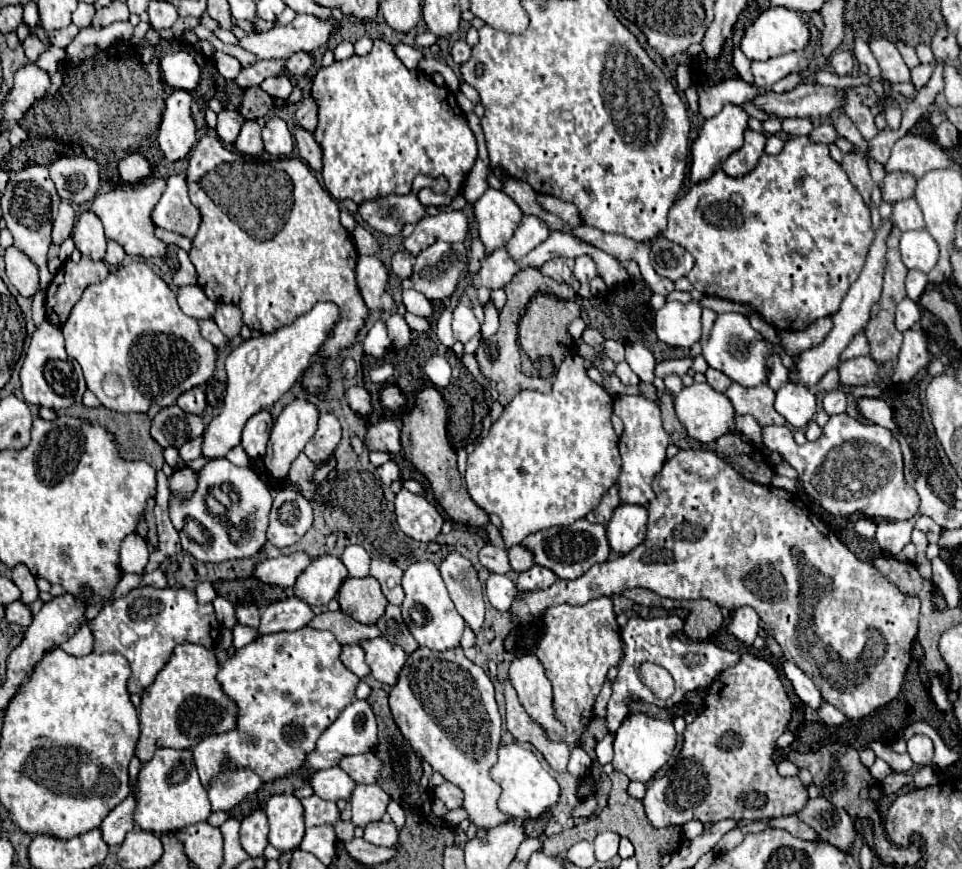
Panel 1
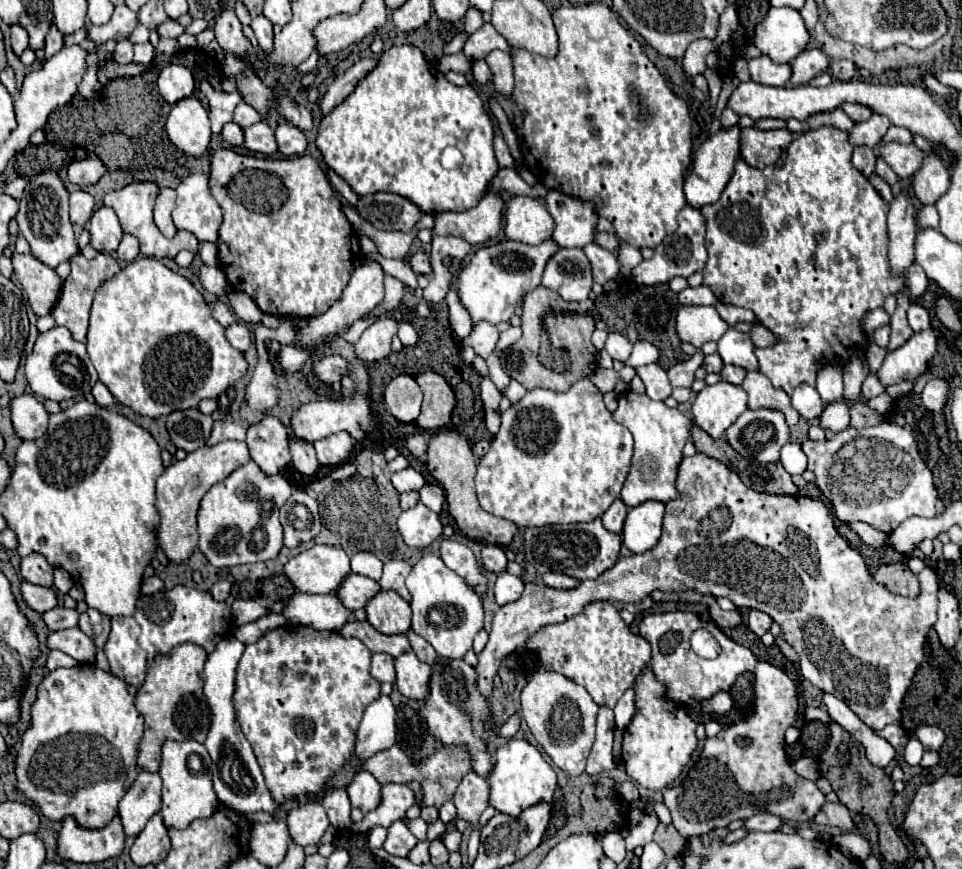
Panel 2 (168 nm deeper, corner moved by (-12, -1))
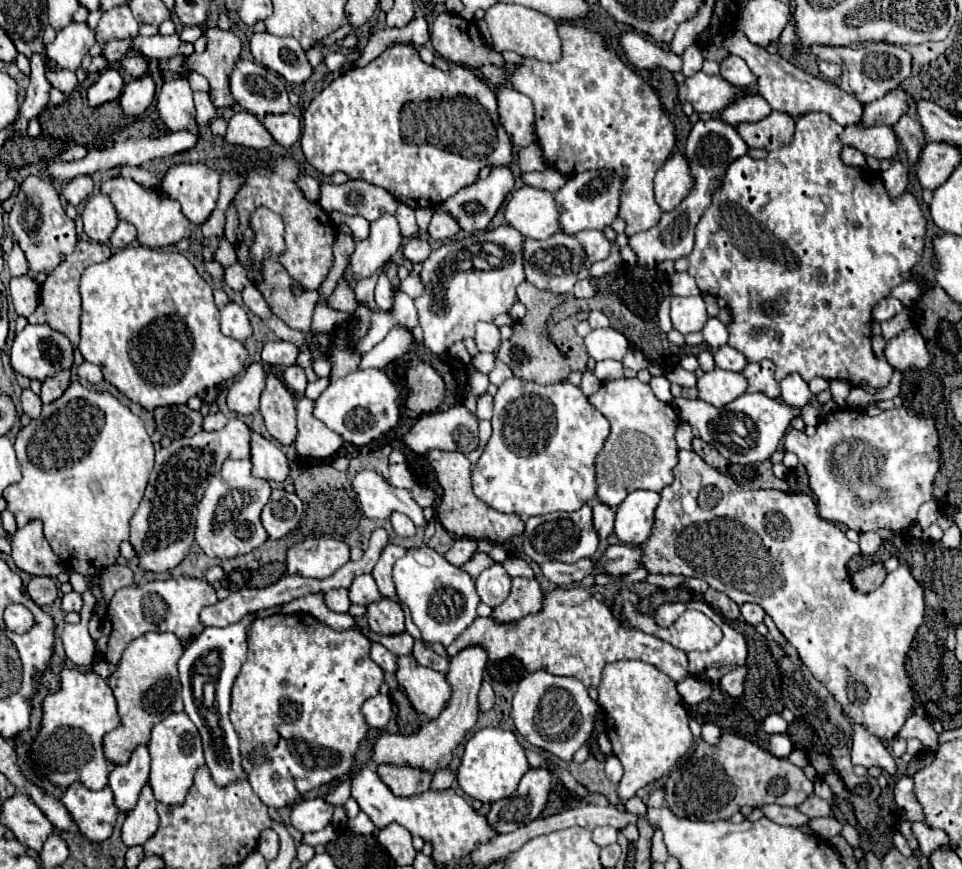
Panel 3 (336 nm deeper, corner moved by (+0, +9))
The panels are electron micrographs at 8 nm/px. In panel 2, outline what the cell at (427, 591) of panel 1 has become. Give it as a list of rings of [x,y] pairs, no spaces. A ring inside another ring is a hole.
[[[425,554],[413,566],[407,576],[407,588],[413,596],[411,628],[423,636],[439,656],[463,658],[473,648],[473,636],[483,628],[481,598],[435,554]]]

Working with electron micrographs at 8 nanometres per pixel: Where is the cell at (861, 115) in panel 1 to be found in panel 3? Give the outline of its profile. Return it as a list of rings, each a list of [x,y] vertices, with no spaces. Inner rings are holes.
[[[907,114],[907,116],[903,116],[903,118],[899,120],[899,124],[893,126],[893,130],[895,130],[895,134],[899,136],[903,148],[907,150],[909,162],[917,164],[917,162],[919,162],[919,156],[921,156],[921,150],[923,150],[923,146],[927,144],[925,132],[923,132],[921,124]]]

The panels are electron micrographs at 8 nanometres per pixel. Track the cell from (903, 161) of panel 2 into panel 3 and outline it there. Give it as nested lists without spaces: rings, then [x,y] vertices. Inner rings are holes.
[[[851,124],[845,126],[845,130],[839,134],[839,140],[845,146],[857,148],[865,156],[875,156],[879,160],[883,158],[895,158],[897,156],[897,138],[891,126],[859,126]]]

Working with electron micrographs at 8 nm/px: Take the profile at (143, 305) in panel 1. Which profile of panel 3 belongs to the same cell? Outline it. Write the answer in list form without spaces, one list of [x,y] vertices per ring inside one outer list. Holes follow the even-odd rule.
[[[130,245],[123,248],[123,250],[119,250],[117,254],[113,254],[107,262],[89,266],[89,268],[83,272],[83,276],[81,276],[79,294],[81,294],[81,300],[83,300],[79,342],[81,354],[85,356],[87,362],[93,362],[93,364],[97,364],[97,366],[103,370],[103,376],[105,376],[105,380],[107,380],[109,384],[113,384],[113,386],[115,386],[119,392],[123,392],[129,400],[139,402],[145,410],[153,410],[153,408],[157,408],[157,406],[185,404],[191,396],[199,396],[203,390],[207,390],[207,388],[211,388],[211,386],[217,386],[217,384],[221,384],[223,380],[229,380],[229,378],[237,376],[237,374],[245,368],[245,362],[247,362],[247,350],[245,350],[245,346],[243,346],[239,340],[235,340],[235,338],[223,336],[221,330],[219,330],[219,308],[217,308],[215,302],[213,302],[213,290],[211,290],[211,286],[197,274],[195,266],[179,252],[165,252],[143,245]]]

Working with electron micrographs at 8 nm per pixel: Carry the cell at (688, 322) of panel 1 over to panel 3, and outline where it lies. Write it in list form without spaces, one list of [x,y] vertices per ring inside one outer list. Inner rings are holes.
[[[673,296],[671,300],[671,322],[673,328],[681,334],[703,330],[703,324],[707,322],[705,302],[701,296]]]

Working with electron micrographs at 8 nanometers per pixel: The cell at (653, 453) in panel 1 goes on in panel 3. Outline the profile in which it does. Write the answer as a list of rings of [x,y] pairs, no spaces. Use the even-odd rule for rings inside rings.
[[[637,378],[609,380],[589,396],[589,402],[609,420],[611,432],[603,444],[603,450],[595,458],[597,472],[597,498],[609,508],[617,508],[625,496],[633,490],[661,492],[673,480],[673,468],[677,464],[675,430],[679,416],[671,404],[657,400],[649,384]]]

